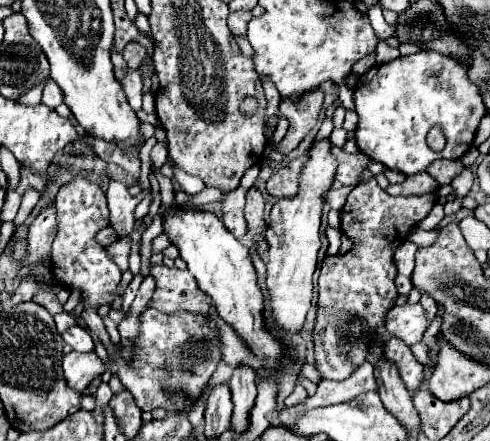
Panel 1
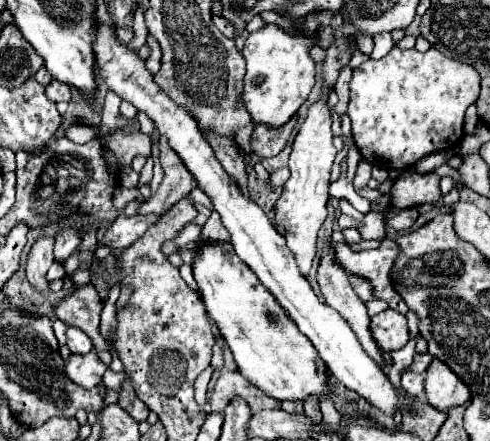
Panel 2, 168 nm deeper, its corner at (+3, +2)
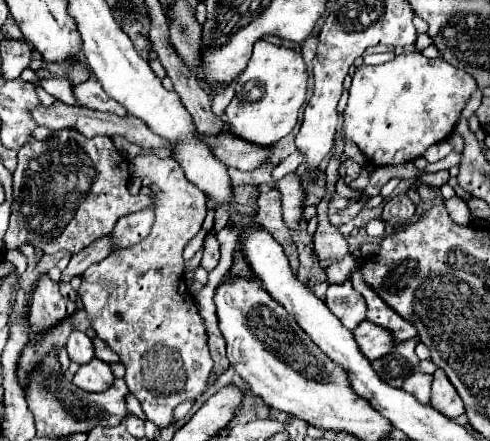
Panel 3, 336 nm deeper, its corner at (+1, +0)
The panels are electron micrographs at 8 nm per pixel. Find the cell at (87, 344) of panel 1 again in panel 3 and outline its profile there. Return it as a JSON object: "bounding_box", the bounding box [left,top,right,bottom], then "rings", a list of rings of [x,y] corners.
{"bounding_box":[67,330,93,364],"rings":[[[73,330],[69,340],[67,340],[67,352],[69,358],[77,364],[87,364],[93,358],[93,344],[91,338],[85,332]]]}

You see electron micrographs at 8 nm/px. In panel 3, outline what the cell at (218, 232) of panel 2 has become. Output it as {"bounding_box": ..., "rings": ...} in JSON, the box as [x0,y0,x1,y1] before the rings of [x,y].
{"bounding_box":[201,232,219,270],"rings":[[[209,232],[207,238],[205,238],[205,244],[203,244],[203,260],[201,260],[201,266],[205,270],[213,270],[219,262],[219,240],[217,240],[217,234],[215,232]]]}

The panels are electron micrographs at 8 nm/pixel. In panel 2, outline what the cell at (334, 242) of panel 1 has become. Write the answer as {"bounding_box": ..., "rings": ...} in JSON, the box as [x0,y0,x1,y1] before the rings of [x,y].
{"bounding_box":[335,240,407,314],"rings":[[[383,240],[379,248],[365,250],[365,252],[353,252],[345,244],[335,244],[337,260],[345,266],[345,270],[351,276],[369,278],[373,286],[373,296],[387,302],[389,308],[399,310],[401,314],[407,314],[407,304],[403,298],[393,290],[389,272],[391,266],[399,254],[399,246],[393,240]]]}

